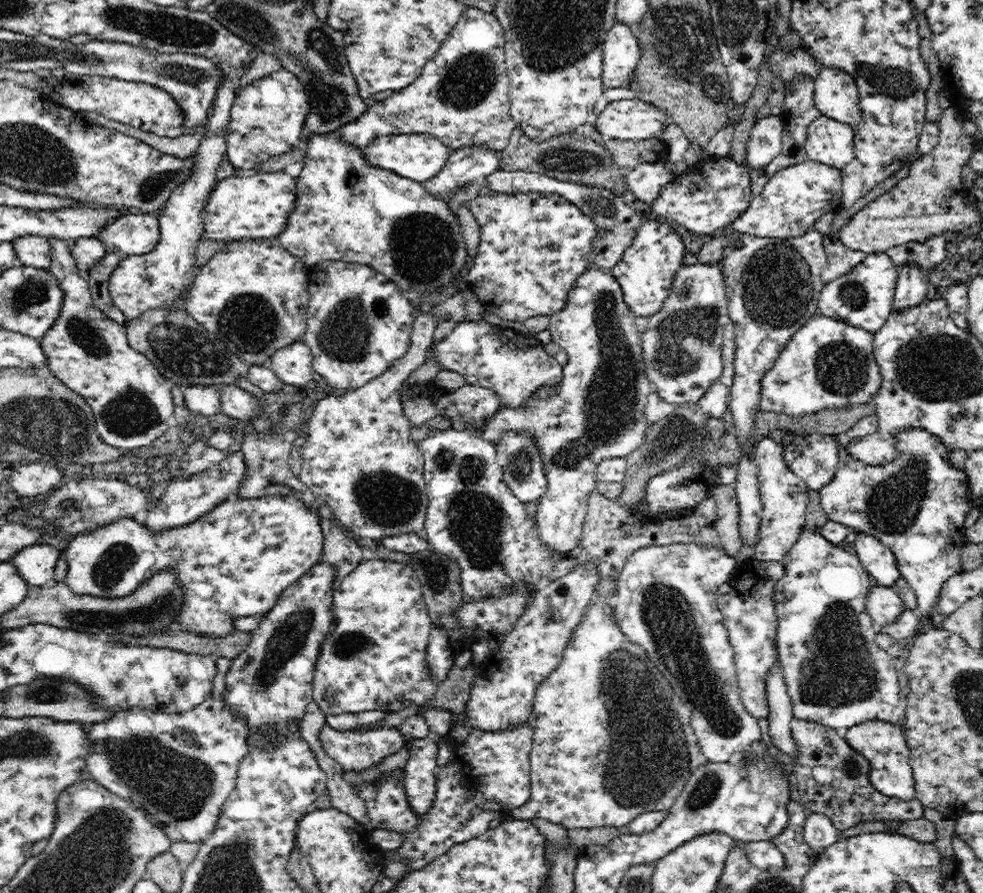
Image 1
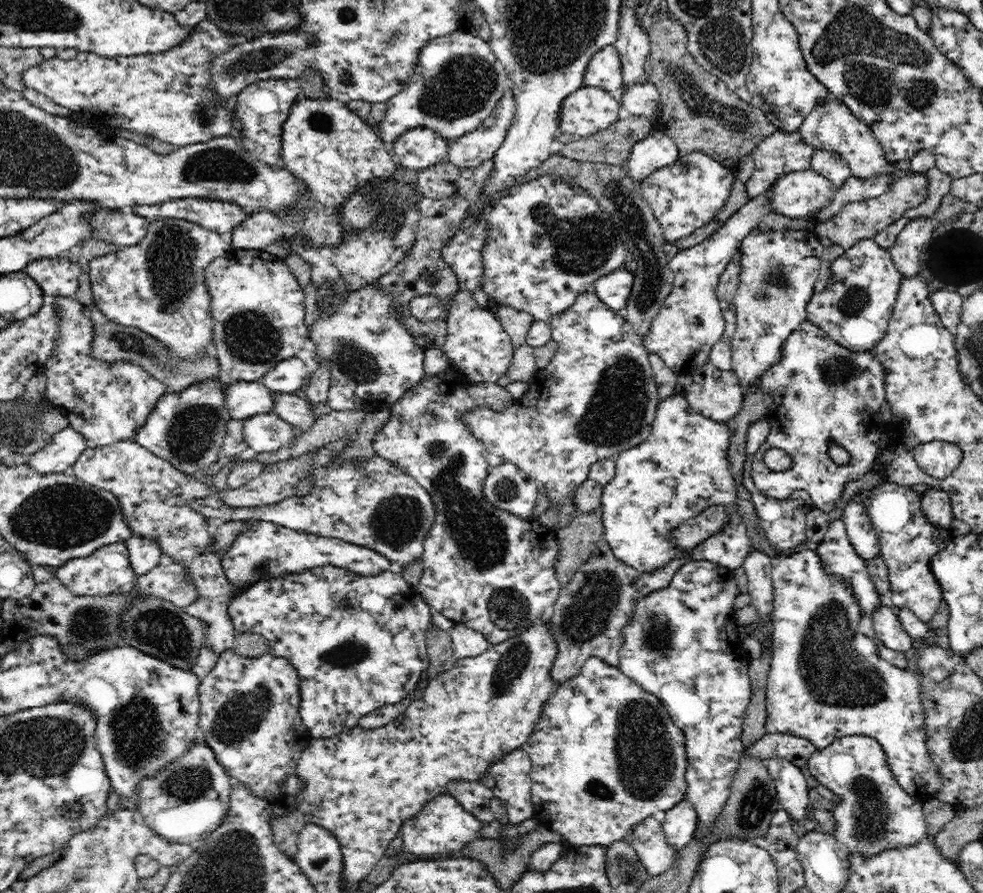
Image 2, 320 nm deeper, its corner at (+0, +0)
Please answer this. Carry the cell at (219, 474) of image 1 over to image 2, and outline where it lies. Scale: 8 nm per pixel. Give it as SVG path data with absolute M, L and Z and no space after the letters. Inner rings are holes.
M131 535L123 543L129 550L131 567L134 568L136 578L148 574L163 562L162 547L154 537Z

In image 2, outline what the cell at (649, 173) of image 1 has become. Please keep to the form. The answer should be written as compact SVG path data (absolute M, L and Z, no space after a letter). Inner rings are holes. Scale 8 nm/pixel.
M655 126L646 138L634 144L625 167L630 177L641 183L654 171L676 164L679 158L676 143Z

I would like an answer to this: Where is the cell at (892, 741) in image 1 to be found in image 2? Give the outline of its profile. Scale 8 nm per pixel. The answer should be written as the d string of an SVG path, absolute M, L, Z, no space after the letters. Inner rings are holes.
M856 735L838 738L824 750L816 751L808 759L807 769L820 784L842 796L842 802L831 811L835 824L831 836L848 846L850 855L872 856L888 848L932 840L926 833L923 803L899 785L878 740Z

